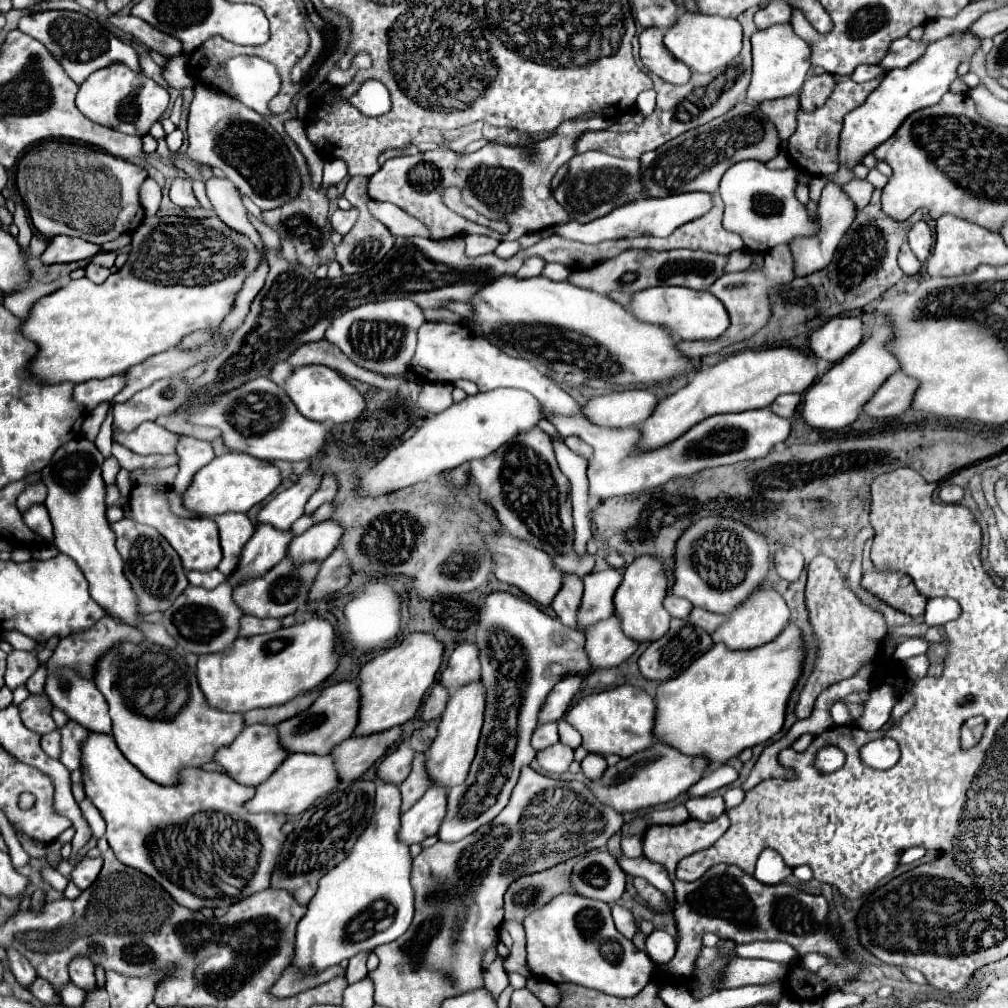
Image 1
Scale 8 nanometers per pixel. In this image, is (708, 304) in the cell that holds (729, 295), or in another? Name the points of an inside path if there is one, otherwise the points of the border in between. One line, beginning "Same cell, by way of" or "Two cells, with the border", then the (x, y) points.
Two cells, with the border (729, 326), (730, 318), (728, 315), (728, 311), (725, 310), (723, 303), (715, 295), (712, 295), (712, 293), (710, 293), (709, 290)

